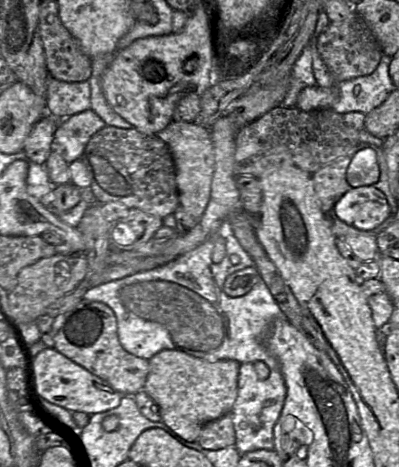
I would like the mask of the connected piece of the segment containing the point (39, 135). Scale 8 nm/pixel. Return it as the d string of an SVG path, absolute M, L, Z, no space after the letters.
M50 114L38 121L24 141L22 152L29 162L43 164L47 160L60 120Z

